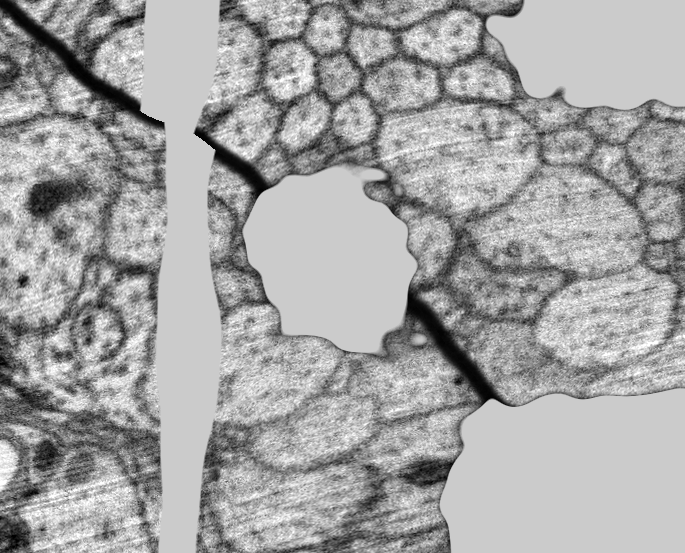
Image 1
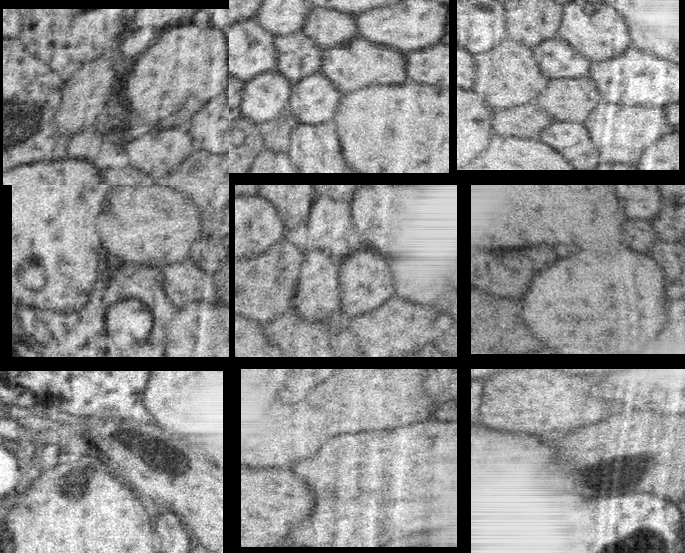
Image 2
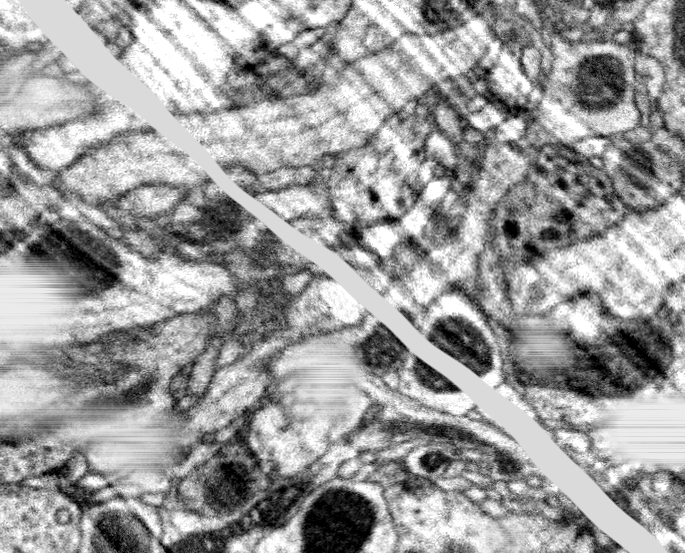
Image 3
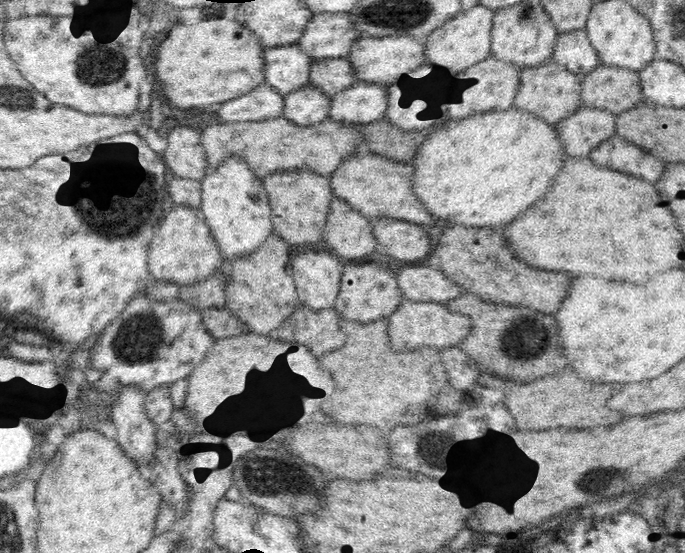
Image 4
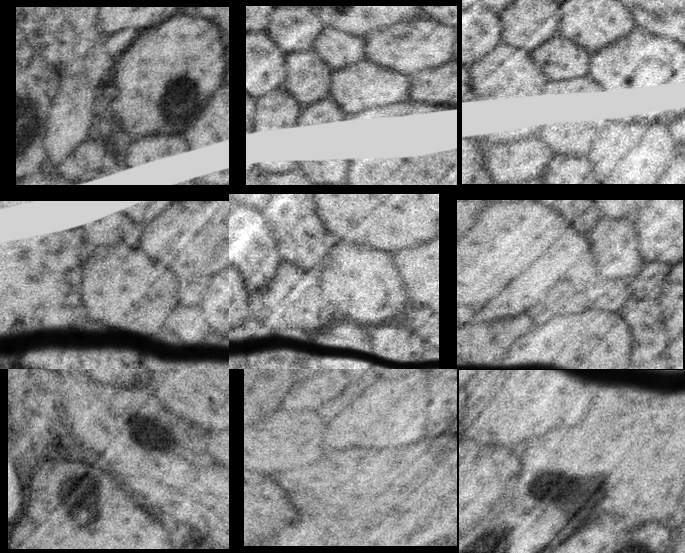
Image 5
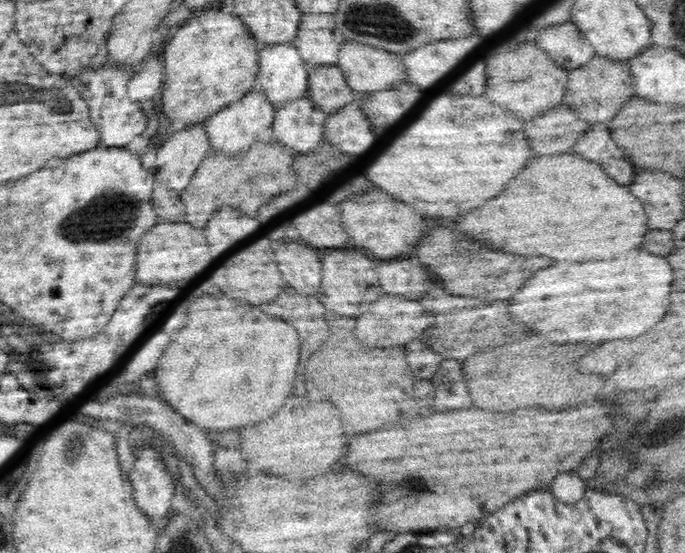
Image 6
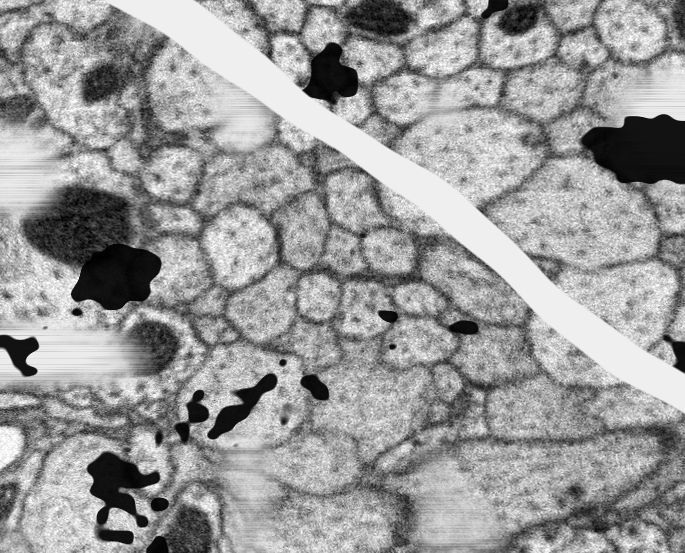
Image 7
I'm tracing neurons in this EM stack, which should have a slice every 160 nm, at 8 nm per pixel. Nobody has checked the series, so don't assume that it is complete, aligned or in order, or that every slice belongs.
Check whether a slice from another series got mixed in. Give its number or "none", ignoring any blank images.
3

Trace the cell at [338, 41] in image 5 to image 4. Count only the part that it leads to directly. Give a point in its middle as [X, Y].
[383, 61]

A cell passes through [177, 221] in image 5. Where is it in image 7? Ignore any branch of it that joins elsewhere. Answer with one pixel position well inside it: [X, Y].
[265, 181]

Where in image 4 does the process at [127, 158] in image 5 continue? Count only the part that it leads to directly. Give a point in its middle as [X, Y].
[186, 158]

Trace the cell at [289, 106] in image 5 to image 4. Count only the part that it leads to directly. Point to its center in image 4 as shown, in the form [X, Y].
[306, 107]

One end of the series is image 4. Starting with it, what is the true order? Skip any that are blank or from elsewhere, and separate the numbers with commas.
4, 7, 6, 1, 2, 5

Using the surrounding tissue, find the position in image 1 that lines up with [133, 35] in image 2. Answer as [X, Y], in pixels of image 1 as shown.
[74, 29]

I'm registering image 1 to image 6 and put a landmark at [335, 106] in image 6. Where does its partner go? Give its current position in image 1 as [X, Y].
[350, 89]

